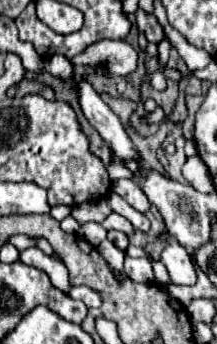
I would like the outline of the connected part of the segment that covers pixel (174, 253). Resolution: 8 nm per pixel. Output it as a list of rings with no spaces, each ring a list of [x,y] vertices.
[[[171,240],[169,246],[163,250],[161,262],[167,266],[167,272],[169,272],[173,284],[191,286],[193,282],[197,282],[197,274],[193,270],[191,258],[189,258],[187,250],[177,240]]]

